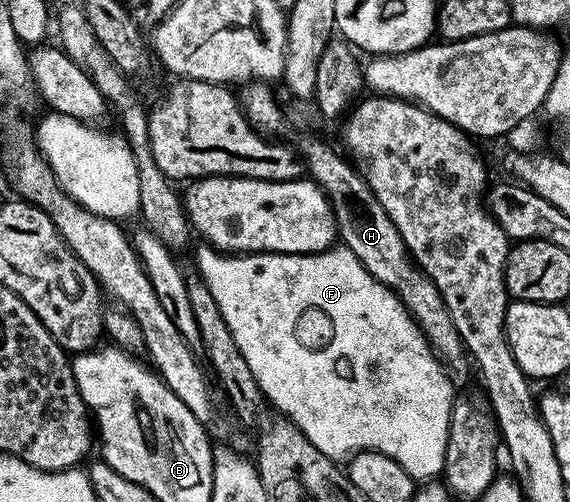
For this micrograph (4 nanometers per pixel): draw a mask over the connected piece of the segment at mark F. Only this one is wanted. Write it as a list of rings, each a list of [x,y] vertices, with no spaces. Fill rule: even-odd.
[[[201,246],[197,252],[197,268],[196,271],[205,281],[207,290],[211,290],[211,294],[223,314],[223,322],[227,322],[227,330],[231,330],[231,338],[235,338],[235,346],[239,346],[239,354],[243,354],[243,358],[247,358],[247,366],[251,366],[251,374],[255,374],[255,378],[259,382],[262,397],[268,403],[270,400],[281,411],[278,413],[284,419],[290,420],[309,439],[311,446],[315,446],[323,454],[327,454],[337,462],[340,461],[340,456],[348,458],[353,455],[353,451],[349,448],[351,444],[379,438],[379,440],[385,440],[381,444],[381,452],[395,458],[395,462],[399,462],[399,466],[403,466],[403,470],[407,470],[407,474],[411,474],[414,481],[425,482],[430,477],[437,478],[444,473],[449,419],[455,399],[454,381],[451,379],[446,365],[436,360],[436,353],[430,348],[420,326],[410,316],[400,298],[383,282],[377,281],[369,274],[351,250],[344,246],[332,246],[325,252],[309,255],[271,252],[226,254],[217,251],[212,246]]]

